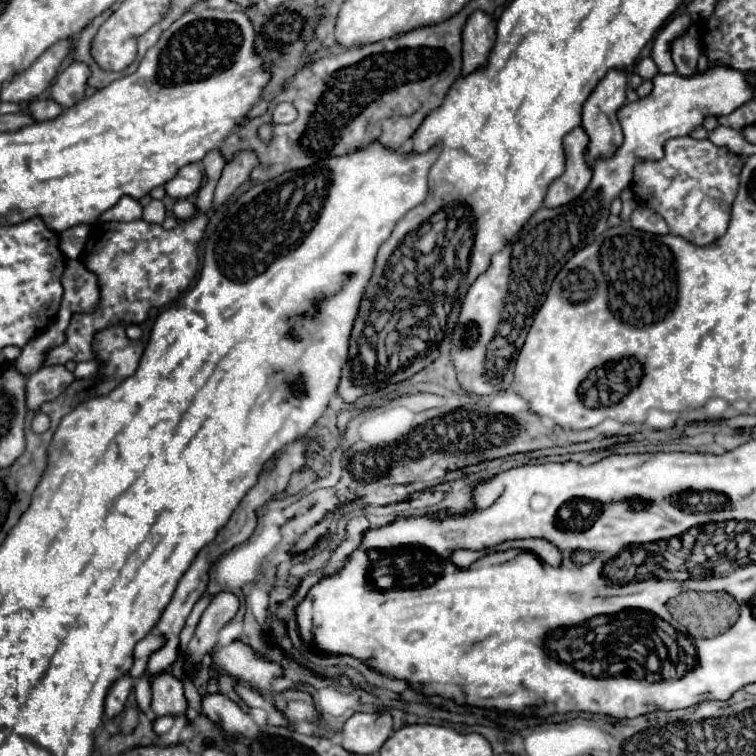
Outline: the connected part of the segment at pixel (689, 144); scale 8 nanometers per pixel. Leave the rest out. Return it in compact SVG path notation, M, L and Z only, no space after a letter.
M690 136L672 138L664 144L664 158L656 162L638 162L634 166L634 180L630 184L630 190L636 194L636 198L656 210L670 226L672 234L682 236L684 240L696 244L696 246L708 246L714 240L718 240L730 222L730 210L736 196L724 196L724 192L734 194L738 190L738 178L742 170L742 158L728 148L714 146L710 140L694 140Z

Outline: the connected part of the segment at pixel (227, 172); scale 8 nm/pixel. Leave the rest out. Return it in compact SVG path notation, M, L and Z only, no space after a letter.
M242 150L234 154L230 162L226 162L222 176L218 180L216 192L214 192L214 208L222 206L244 182L248 182L250 172L258 166L258 158L254 150Z

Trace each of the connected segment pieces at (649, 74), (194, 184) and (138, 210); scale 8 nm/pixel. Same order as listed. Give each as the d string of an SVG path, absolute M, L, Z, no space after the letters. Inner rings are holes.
M642 58L638 64L636 64L636 72L644 78L644 80L652 80L656 74L658 74L658 68L654 64L652 58Z
M188 164L178 170L178 174L164 184L166 194L172 198L188 198L192 196L202 184L202 172L196 164Z
M124 196L114 208L106 210L98 222L130 222L142 218L142 206L138 200Z

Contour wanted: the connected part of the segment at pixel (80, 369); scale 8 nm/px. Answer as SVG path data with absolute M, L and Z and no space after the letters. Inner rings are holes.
M88 360L88 362L80 362L80 364L76 364L74 376L86 380L86 378L96 376L96 372L98 372L98 364L96 364L96 360Z

